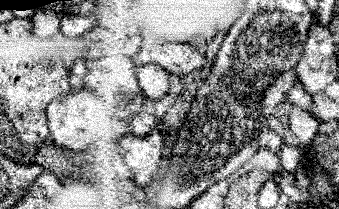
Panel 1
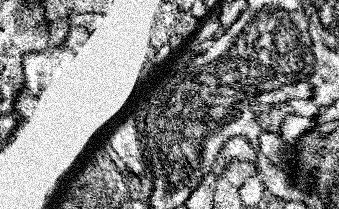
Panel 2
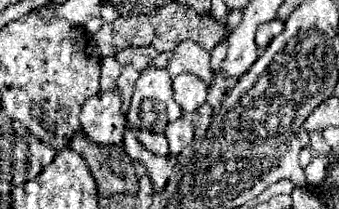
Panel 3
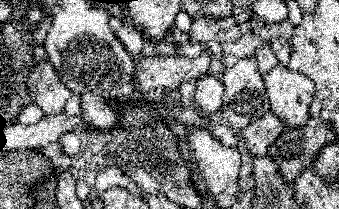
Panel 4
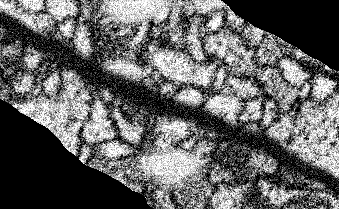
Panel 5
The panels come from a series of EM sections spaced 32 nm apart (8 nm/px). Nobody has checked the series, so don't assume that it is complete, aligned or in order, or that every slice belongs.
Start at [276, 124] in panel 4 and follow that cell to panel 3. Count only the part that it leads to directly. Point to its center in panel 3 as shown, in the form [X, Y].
[155, 143]

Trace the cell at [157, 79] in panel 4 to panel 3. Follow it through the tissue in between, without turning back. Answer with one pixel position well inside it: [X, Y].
[190, 59]

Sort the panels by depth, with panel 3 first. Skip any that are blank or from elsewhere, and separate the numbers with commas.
3, 2, 1, 5, 4

